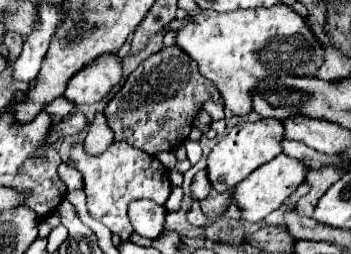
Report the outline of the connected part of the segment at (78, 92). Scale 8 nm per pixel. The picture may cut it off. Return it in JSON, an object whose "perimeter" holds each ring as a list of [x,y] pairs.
{"perimeter":[[[106,55],[94,61],[94,65],[78,71],[64,91],[64,99],[72,103],[96,103],[118,83],[122,77],[122,65],[116,55]]]}

